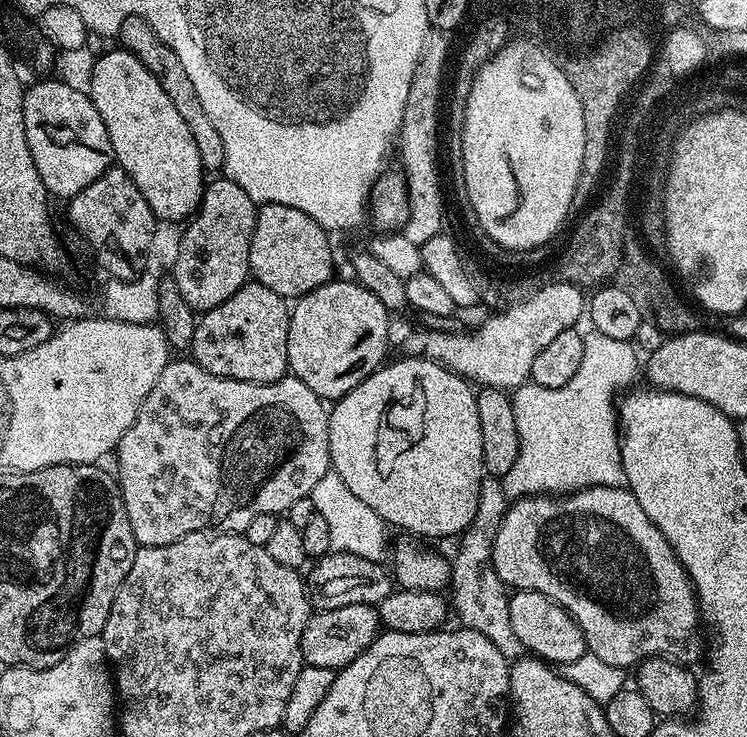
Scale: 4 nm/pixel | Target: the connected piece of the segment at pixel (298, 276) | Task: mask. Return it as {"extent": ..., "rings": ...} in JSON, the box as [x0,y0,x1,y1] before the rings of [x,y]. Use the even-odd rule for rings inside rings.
{"extent":[250,204,333,298],"rings":[[[261,204],[256,209],[254,234],[250,238],[250,262],[255,283],[274,290],[285,298],[310,294],[318,286],[333,279],[332,244],[329,233],[310,214],[294,210],[294,206]]]}

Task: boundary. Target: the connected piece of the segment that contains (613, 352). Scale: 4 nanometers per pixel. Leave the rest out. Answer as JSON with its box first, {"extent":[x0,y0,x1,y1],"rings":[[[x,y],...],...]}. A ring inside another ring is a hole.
{"extent":[501,330,637,500],"rings":[[[592,330],[584,338],[582,366],[578,366],[578,374],[574,374],[566,386],[543,388],[529,382],[511,393],[520,448],[518,462],[510,466],[508,474],[501,477],[510,500],[536,495],[567,495],[569,492],[600,485],[617,488],[627,483],[621,464],[621,435],[616,407],[621,393],[635,385],[632,383],[636,380],[636,356],[637,349],[629,341],[609,338],[606,334]]]}

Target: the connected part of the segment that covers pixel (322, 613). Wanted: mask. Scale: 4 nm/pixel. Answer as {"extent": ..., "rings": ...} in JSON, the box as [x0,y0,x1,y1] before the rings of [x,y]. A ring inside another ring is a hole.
{"extent":[300,604,381,668],"rings":[[[371,604],[313,611],[311,618],[306,622],[306,630],[302,630],[300,649],[304,655],[304,663],[309,668],[345,668],[350,662],[354,662],[354,658],[358,658],[358,654],[362,654],[373,644],[381,631],[380,615]]]}

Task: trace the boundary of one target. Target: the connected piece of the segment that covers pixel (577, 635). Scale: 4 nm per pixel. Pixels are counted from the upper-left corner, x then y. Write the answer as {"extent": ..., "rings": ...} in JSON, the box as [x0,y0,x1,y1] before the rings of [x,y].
{"extent":[509,591,588,666],"rings":[[[513,591],[509,595],[511,628],[515,637],[531,655],[552,666],[565,666],[582,658],[588,652],[582,630],[578,622],[562,606],[558,606],[546,594]]]}

